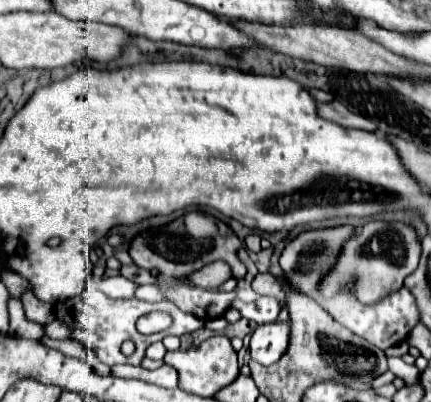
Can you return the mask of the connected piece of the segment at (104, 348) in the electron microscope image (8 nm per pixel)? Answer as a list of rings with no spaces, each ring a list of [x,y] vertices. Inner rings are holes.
[[[93,277],[89,279],[87,283],[87,289],[85,293],[81,293],[79,297],[75,297],[75,305],[73,305],[73,313],[75,313],[75,325],[71,325],[73,329],[73,335],[75,339],[79,339],[87,349],[93,349],[99,359],[107,365],[115,365],[115,363],[129,363],[129,365],[141,365],[141,361],[145,359],[145,349],[155,343],[155,341],[161,341],[163,337],[167,335],[187,335],[187,333],[193,333],[197,329],[203,327],[203,321],[199,317],[193,317],[189,313],[183,313],[175,303],[163,299],[163,301],[157,301],[157,303],[149,303],[149,301],[139,301],[139,299],[111,299],[107,297],[103,291],[99,291],[95,287],[95,281]],[[151,311],[167,311],[171,317],[173,317],[173,325],[157,335],[141,335],[135,327],[137,319],[141,315],[147,315]],[[127,339],[133,339],[137,349],[131,357],[125,357],[121,353],[121,343],[127,341]]]

